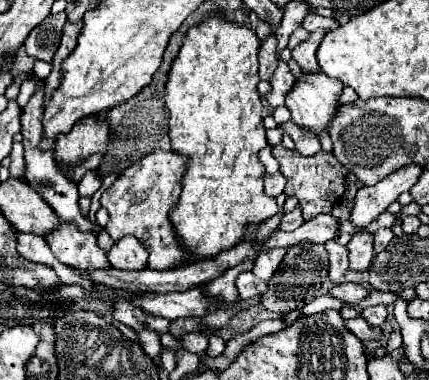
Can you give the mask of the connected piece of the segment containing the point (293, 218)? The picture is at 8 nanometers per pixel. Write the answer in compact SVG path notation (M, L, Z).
M297 206L293 212L283 214L281 222L279 222L279 230L283 232L293 232L295 228L299 228L303 224L303 216L301 216L301 208Z

